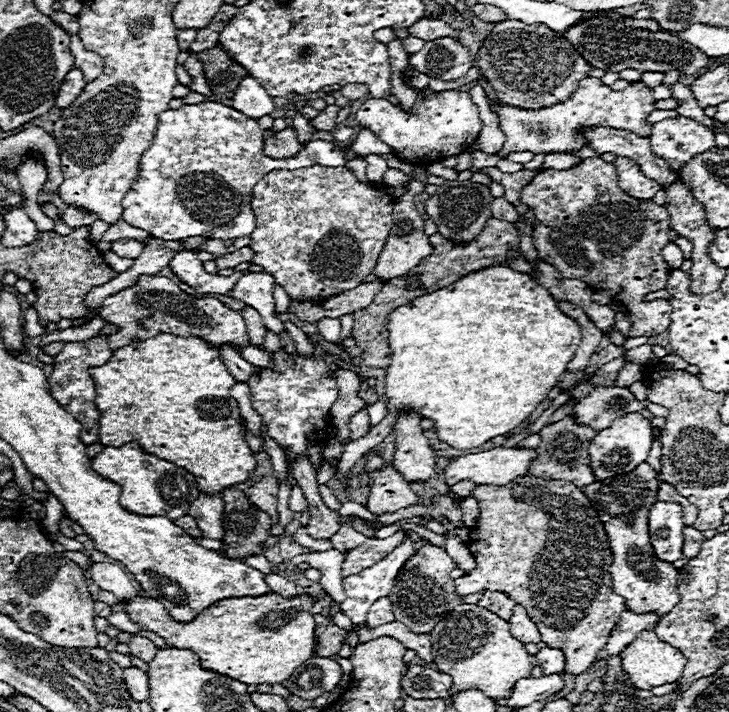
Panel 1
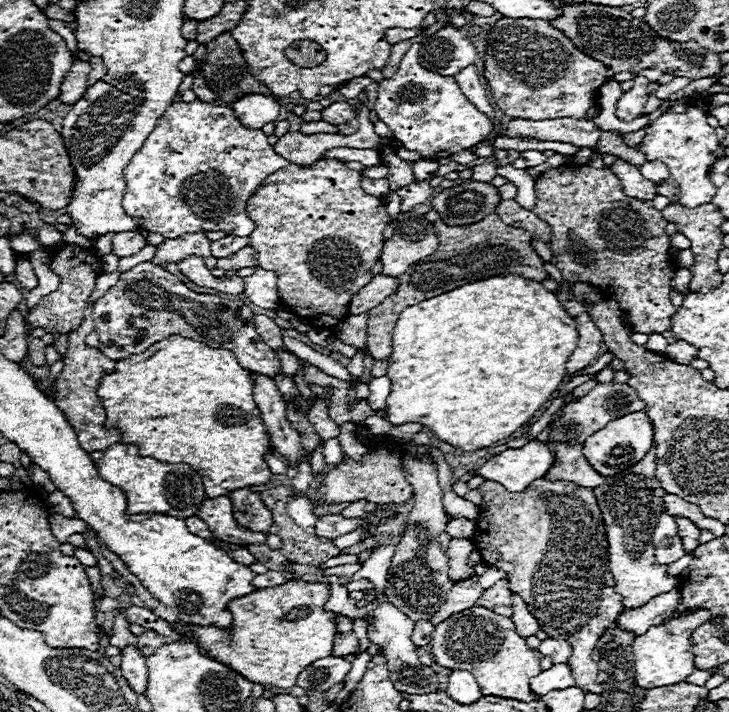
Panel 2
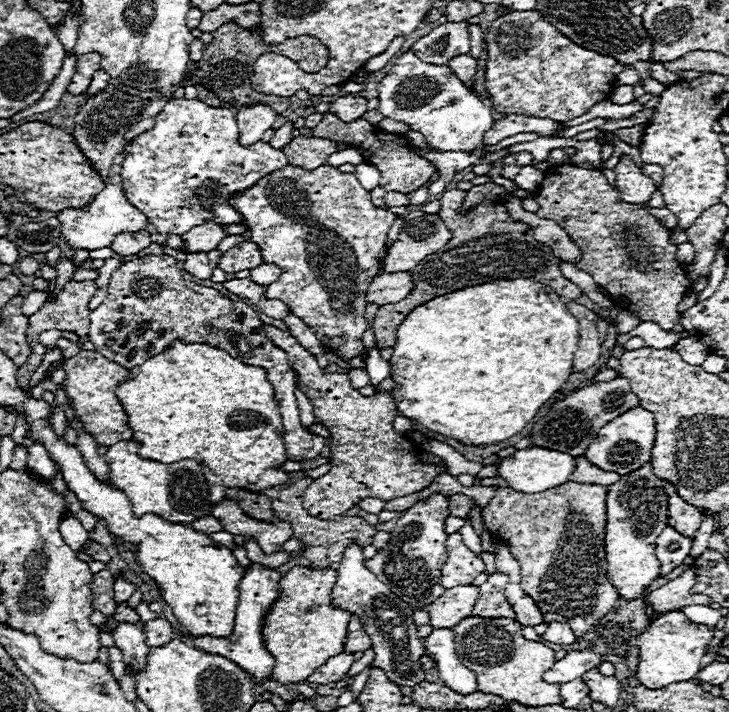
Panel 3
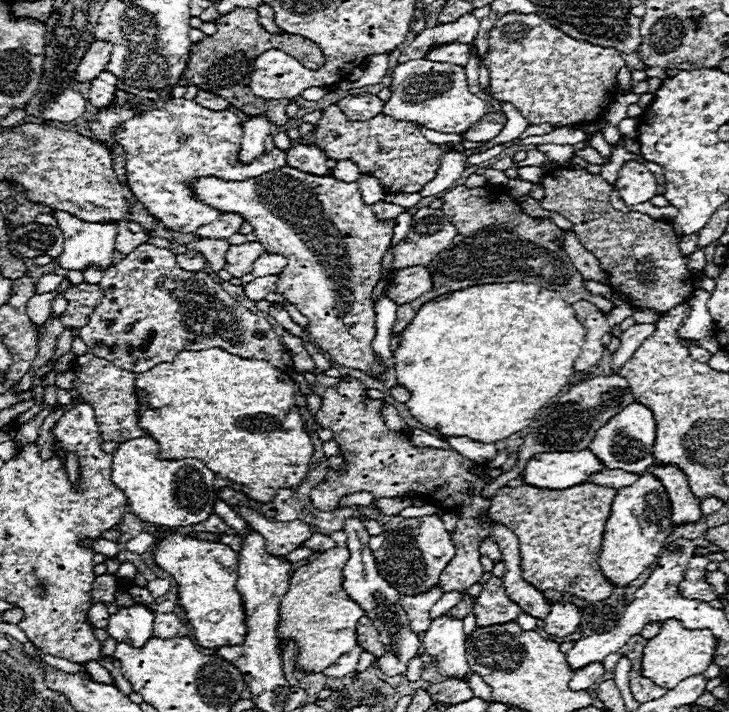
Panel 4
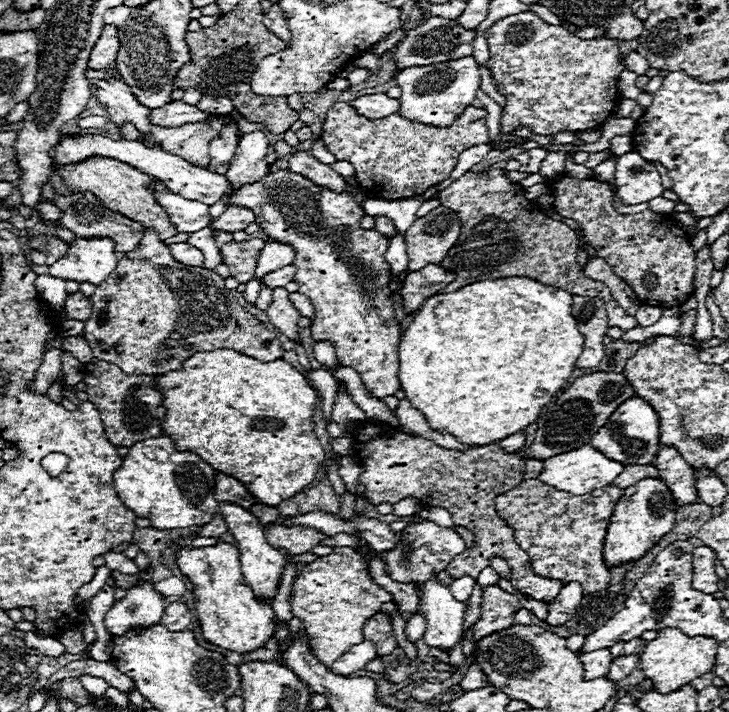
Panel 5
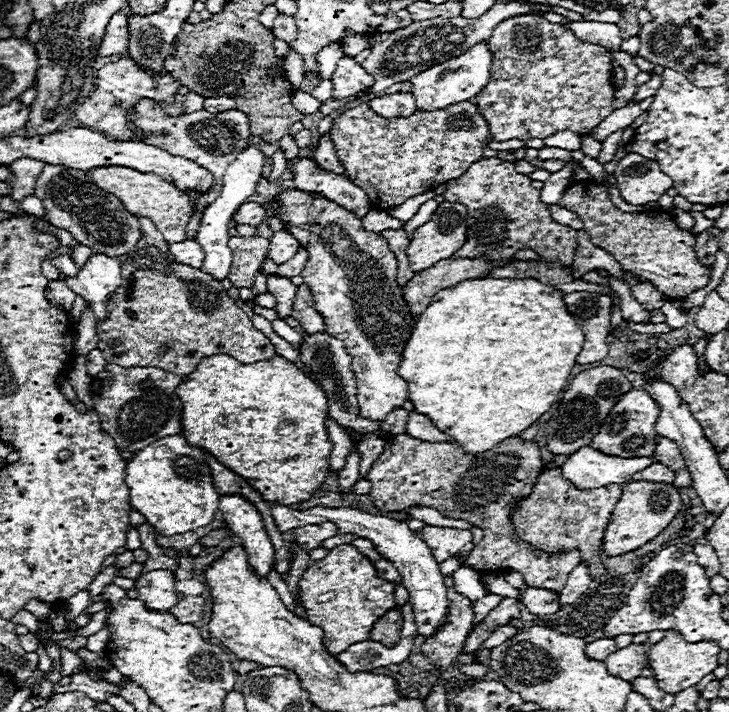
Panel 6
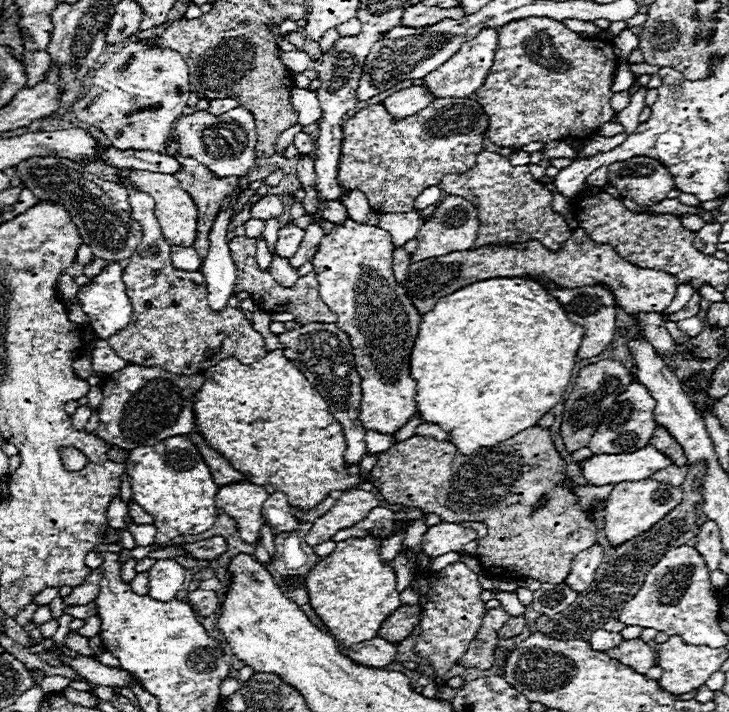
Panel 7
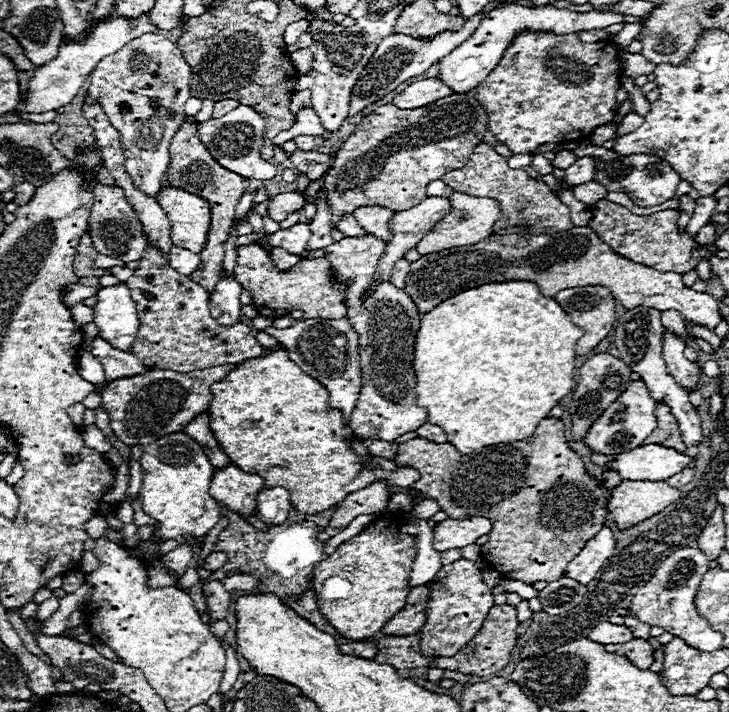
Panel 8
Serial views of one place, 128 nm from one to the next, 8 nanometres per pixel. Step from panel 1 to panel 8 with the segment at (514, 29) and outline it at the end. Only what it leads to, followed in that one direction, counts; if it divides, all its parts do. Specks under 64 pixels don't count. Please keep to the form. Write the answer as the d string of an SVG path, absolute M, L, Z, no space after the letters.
M522 32L512 48L504 54L504 60L492 70L488 80L476 86L476 100L482 102L488 112L488 128L498 138L498 142L506 144L512 154L530 154L540 144L546 142L582 142L590 138L590 132L614 118L612 106L616 102L616 92L620 86L620 52L612 42L596 42L586 44L578 40L576 34L552 36L546 32L530 34Z

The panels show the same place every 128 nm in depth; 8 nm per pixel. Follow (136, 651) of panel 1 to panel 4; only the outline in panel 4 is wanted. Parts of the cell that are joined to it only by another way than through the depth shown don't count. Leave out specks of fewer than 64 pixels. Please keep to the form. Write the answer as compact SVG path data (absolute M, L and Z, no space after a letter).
M174 612L156 614L156 620L154 620L154 636L176 636L182 626L184 626L184 622Z

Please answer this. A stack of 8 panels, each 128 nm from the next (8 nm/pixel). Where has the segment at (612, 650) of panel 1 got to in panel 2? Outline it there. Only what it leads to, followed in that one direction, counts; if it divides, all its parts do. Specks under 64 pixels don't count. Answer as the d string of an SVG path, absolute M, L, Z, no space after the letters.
M674 588L672 592L654 596L648 604L640 608L626 610L620 616L620 628L640 636L640 632L646 632L652 624L660 624L664 618L672 616L678 606L680 606L680 588Z

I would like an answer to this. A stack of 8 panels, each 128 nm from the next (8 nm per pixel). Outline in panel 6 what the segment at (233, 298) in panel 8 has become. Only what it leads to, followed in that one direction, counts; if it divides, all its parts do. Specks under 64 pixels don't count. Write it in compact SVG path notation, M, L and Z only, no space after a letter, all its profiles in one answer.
M246 148L240 158L236 158L236 162L232 162L224 174L224 186L222 186L222 192L220 196L206 208L204 212L204 218L202 218L202 224L200 224L200 230L196 234L196 242L202 246L206 258L204 258L204 264L200 270L212 274L218 282L222 282L224 278L228 278L230 274L230 266L232 266L232 250L228 246L228 230L232 228L232 216L236 214L236 210L240 208L240 204L248 202L248 198L256 192L256 186L258 186L258 180L260 180L260 174L262 174L262 166L264 166L264 154L256 148Z

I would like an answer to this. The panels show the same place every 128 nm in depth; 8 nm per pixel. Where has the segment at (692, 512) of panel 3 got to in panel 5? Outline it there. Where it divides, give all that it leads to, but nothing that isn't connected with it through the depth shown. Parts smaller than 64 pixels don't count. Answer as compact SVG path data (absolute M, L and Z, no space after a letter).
M662 446L652 464L664 472L660 478L668 484L668 488L672 488L672 496L676 496L678 506L698 502L694 470L674 446Z

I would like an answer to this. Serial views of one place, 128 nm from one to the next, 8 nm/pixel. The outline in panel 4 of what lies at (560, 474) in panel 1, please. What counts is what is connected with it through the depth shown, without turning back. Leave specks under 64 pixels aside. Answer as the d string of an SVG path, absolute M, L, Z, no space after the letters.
M606 470L606 472L598 472L596 476L592 476L592 482L598 486L608 486L608 488L626 488L630 484L634 484L640 478L640 474L632 474L632 472L624 472L624 470Z

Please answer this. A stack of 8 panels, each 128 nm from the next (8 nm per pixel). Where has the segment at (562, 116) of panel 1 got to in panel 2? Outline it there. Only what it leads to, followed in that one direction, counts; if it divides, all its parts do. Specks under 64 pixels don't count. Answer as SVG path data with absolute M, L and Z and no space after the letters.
M636 76L634 78L634 88L626 94L622 94L622 98L618 100L618 106L616 106L616 116L624 122L630 122L638 116L644 114L644 104L648 100L648 94L646 94L646 88L648 88L648 78L644 76Z

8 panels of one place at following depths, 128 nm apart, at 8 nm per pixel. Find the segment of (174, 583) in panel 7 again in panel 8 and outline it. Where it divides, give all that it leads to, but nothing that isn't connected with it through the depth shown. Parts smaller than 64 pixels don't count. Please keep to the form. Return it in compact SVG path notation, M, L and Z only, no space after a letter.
M180 544L180 546L174 548L172 552L168 552L168 554L162 558L162 562L164 562L170 570L174 570L178 576L182 576L182 574L186 572L184 568L188 568L188 564L190 564L190 560L192 560L192 554L194 554L194 550L192 550L190 544Z

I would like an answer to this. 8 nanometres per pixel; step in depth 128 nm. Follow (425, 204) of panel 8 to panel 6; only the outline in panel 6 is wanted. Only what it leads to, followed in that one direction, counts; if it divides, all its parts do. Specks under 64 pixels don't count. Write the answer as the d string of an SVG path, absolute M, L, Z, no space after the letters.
M372 210L368 212L368 216L364 216L362 220L364 228L368 228L370 232L382 232L382 230L398 230L398 228L404 228L404 222L402 220L396 220L380 210Z

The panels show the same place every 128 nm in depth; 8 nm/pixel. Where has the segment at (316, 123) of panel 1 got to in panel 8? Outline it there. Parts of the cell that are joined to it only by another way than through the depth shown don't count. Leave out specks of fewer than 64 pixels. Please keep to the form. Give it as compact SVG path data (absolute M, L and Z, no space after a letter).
M424 78L420 82L410 84L404 92L400 92L392 104L398 108L420 108L426 104L432 104L440 98L452 96L452 88L448 88L442 80L438 78Z

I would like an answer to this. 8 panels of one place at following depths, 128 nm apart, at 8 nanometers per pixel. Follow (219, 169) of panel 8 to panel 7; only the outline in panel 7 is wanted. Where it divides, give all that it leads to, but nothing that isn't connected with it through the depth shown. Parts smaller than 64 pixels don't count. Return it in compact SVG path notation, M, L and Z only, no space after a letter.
M174 156L178 162L180 162L180 170L174 174L174 178L180 182L180 188L184 188L196 202L198 210L202 212L202 222L198 224L198 232L196 232L196 252L200 256L200 262L204 264L206 256L208 256L208 248L210 248L210 230L212 230L212 224L220 212L220 206L224 202L224 198L230 198L230 202L234 204L232 210L238 208L238 186L240 186L240 178L236 176L226 176L226 178L216 178L214 172L210 172L202 162L190 158L190 156Z

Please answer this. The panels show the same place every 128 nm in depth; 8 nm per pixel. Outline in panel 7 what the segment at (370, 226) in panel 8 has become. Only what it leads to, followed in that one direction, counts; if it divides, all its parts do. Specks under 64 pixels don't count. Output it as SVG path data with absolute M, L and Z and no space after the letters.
M350 192L348 196L340 196L340 202L346 206L348 216L358 224L378 226L378 212L370 208L366 196L362 192Z

